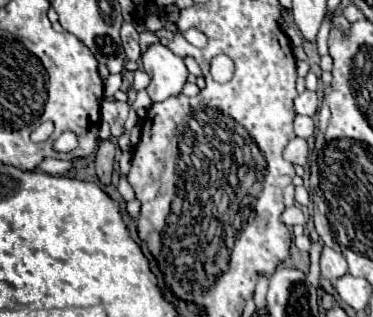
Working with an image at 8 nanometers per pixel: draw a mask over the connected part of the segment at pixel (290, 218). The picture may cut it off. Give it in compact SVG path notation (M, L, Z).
M289 207L289 209L285 209L285 213L281 215L281 219L283 219L283 223L289 225L289 227L293 227L293 225L303 225L303 223L307 221L305 215L303 215L303 211L301 211L299 207Z

